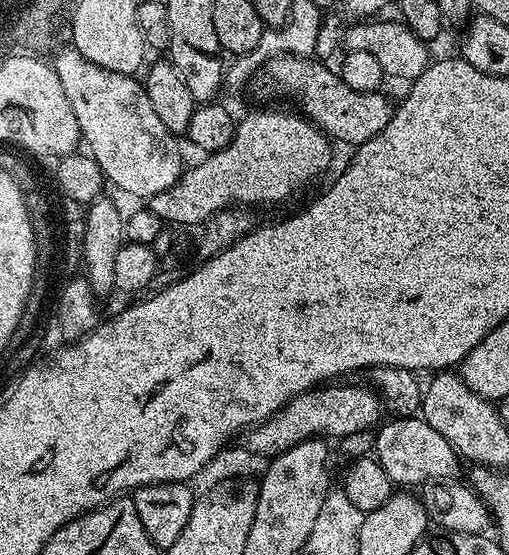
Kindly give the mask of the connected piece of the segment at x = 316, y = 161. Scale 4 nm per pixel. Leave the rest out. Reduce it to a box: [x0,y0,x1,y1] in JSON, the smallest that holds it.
[146,109,333,226]

